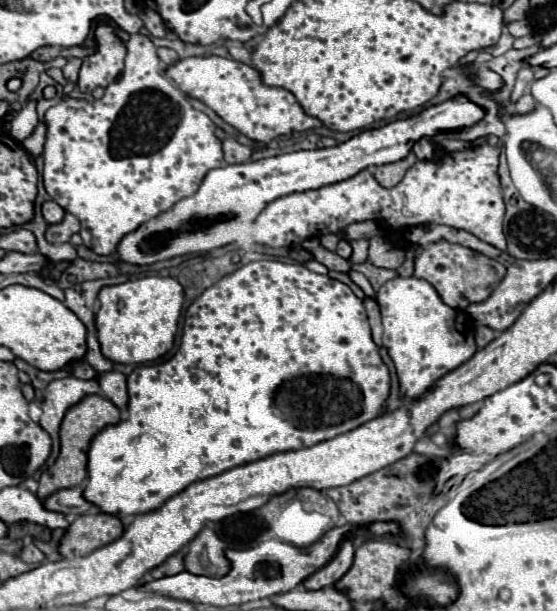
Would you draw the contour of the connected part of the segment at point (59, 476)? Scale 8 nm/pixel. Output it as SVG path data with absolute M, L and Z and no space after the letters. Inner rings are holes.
M89 395L87 399L83 399L83 403L77 403L75 407L71 407L71 411L67 411L67 415L61 423L61 453L59 453L55 465L49 467L47 471L43 471L43 475L39 479L37 497L41 501L45 501L49 495L53 495L59 489L69 489L69 487L81 485L87 479L87 451L89 451L91 439L101 429L105 429L109 425L117 425L117 423L119 423L119 409L101 395Z

